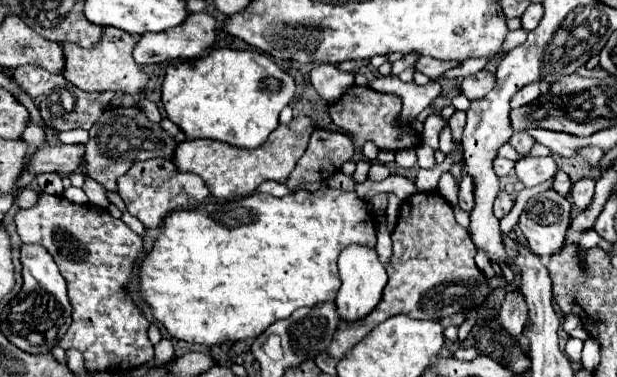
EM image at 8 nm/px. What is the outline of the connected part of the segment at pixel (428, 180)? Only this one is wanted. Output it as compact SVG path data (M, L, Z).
M459 148L455 153L447 155L444 161L437 164L432 169L420 169L415 176L416 187L437 187L438 181L441 175L445 172L449 172L451 165L460 163L463 156L462 149Z

